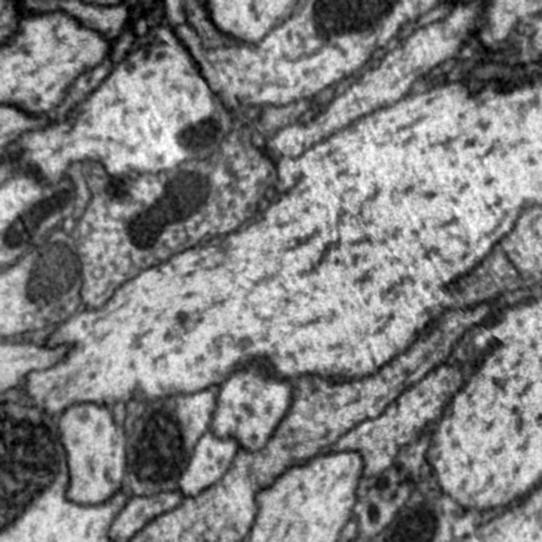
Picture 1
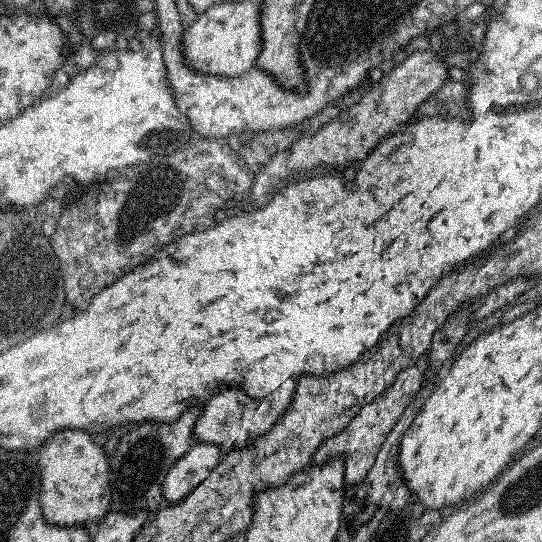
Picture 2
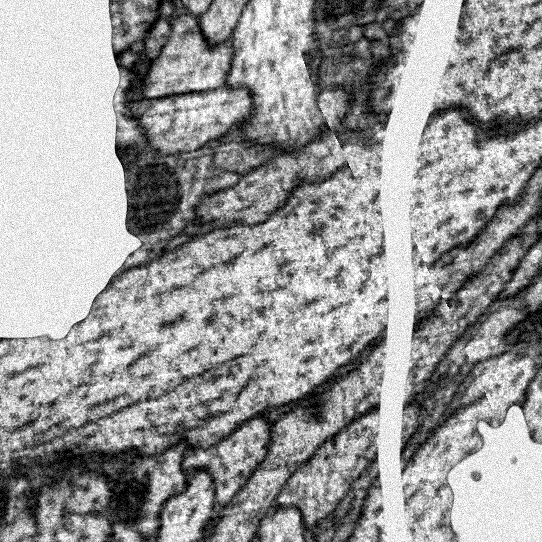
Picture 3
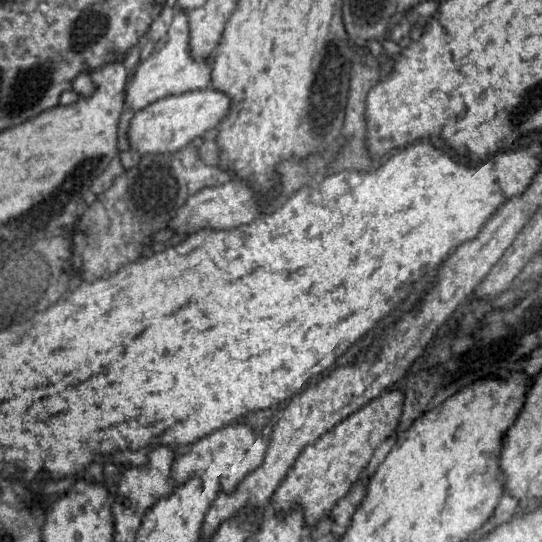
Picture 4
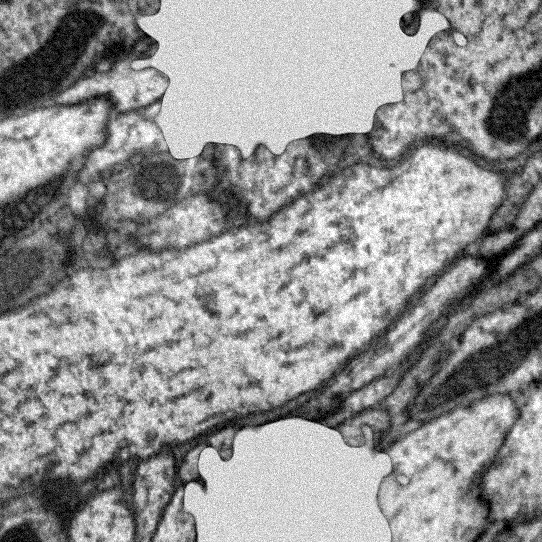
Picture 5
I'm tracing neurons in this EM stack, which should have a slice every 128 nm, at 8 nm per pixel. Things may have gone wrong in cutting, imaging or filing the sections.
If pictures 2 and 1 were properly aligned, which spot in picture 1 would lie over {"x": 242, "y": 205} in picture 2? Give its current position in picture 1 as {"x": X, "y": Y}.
{"x": 260, "y": 200}

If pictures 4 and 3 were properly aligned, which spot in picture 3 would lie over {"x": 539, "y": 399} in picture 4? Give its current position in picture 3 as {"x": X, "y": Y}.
{"x": 533, "y": 393}

